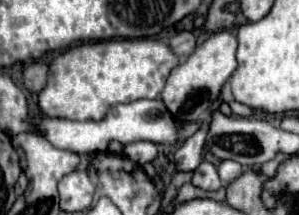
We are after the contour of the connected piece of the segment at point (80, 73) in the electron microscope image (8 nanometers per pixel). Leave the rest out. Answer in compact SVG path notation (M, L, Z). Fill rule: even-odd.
M150 37L81 43L53 59L49 67L53 77L39 93L39 107L49 117L101 121L111 105L159 97L177 63L179 57L165 43Z

